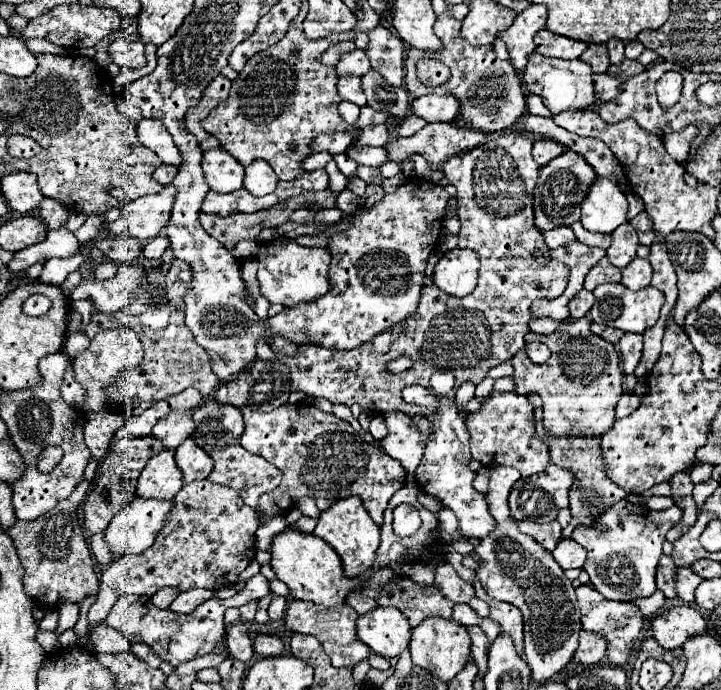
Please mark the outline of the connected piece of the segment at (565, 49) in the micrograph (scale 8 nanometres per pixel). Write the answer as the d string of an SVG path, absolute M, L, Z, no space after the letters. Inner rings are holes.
M541 29L535 35L535 45L537 45L535 49L537 53L545 57L559 57L559 59L579 59L587 47L587 43L583 41L573 41L569 37L555 35L547 29Z

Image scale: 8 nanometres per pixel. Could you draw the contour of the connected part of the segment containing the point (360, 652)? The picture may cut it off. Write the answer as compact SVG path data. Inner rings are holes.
M291 601L291 605L285 611L285 627L293 633L313 635L323 645L325 653L329 655L333 667L355 667L359 661L369 659L369 647L357 639L355 631L357 613L353 607L339 605L339 607L319 607L309 601Z

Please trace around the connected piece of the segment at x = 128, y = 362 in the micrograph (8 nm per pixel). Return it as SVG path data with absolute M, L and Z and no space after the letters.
M119 327L119 329L109 329L109 331L103 331L99 335L95 335L91 339L87 351L83 351L83 355L77 355L77 359L73 359L75 379L77 379L77 383L81 383L81 387L85 389L86 393L85 403L83 403L82 408L88 412L106 410L105 387L107 387L107 383L111 383L113 377L119 371L137 367L143 359L143 354L143 345L133 329Z

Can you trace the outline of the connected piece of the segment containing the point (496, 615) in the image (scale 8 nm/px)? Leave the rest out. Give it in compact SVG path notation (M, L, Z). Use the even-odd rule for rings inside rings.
M475 579L473 585L475 585L475 591L477 591L477 597L489 603L489 607L491 607L491 615L489 617L501 623L501 631L507 633L513 639L515 649L519 651L519 655L523 655L523 617L521 617L521 611L515 605L511 605L511 603L491 599L483 591L483 587L481 587L481 583L477 579Z

